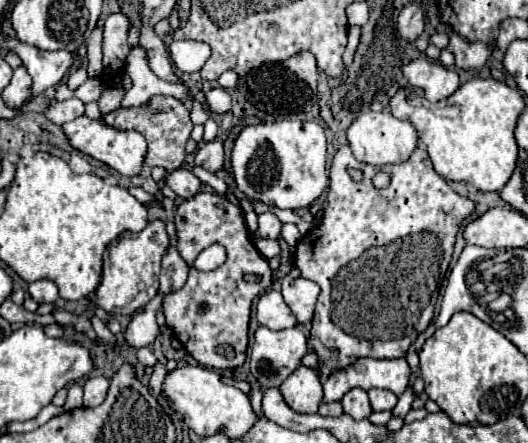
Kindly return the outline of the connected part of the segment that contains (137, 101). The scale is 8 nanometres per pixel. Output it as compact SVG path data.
M136 46L132 48L130 56L126 58L124 70L126 74L132 78L132 88L126 92L122 106L130 108L130 106L140 106L146 100L150 100L156 94L164 94L164 96L174 96L178 100L182 100L184 104L192 104L194 102L194 94L188 90L188 86L184 82L178 84L168 84L164 80L160 80L156 74L152 74L150 66L144 60L144 48Z

